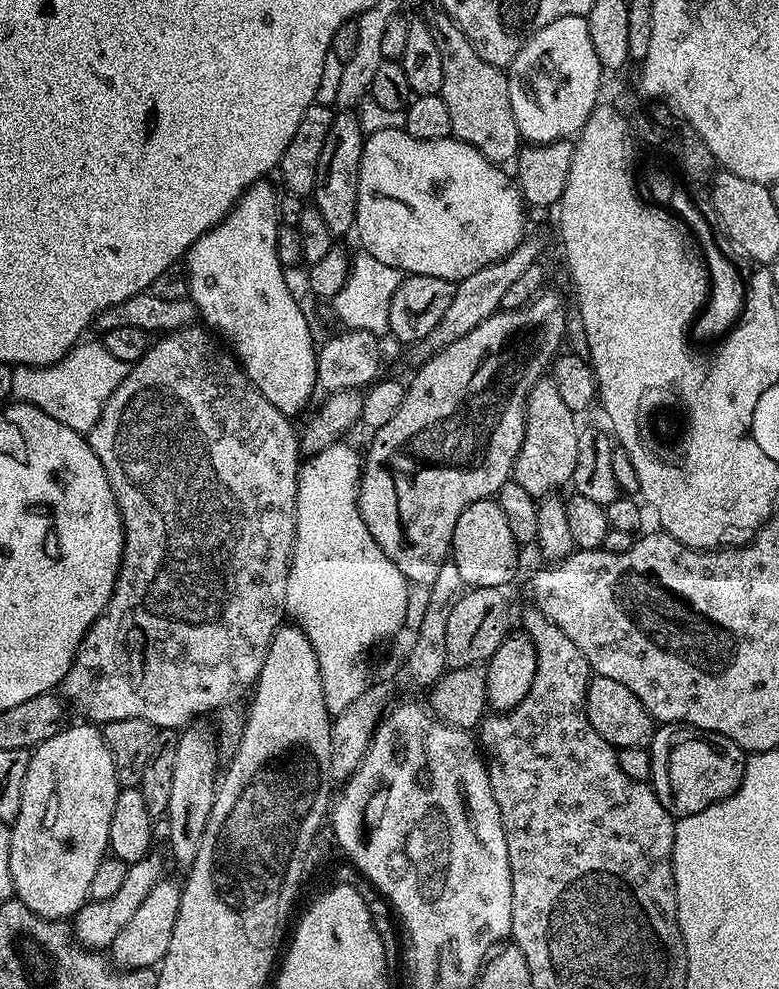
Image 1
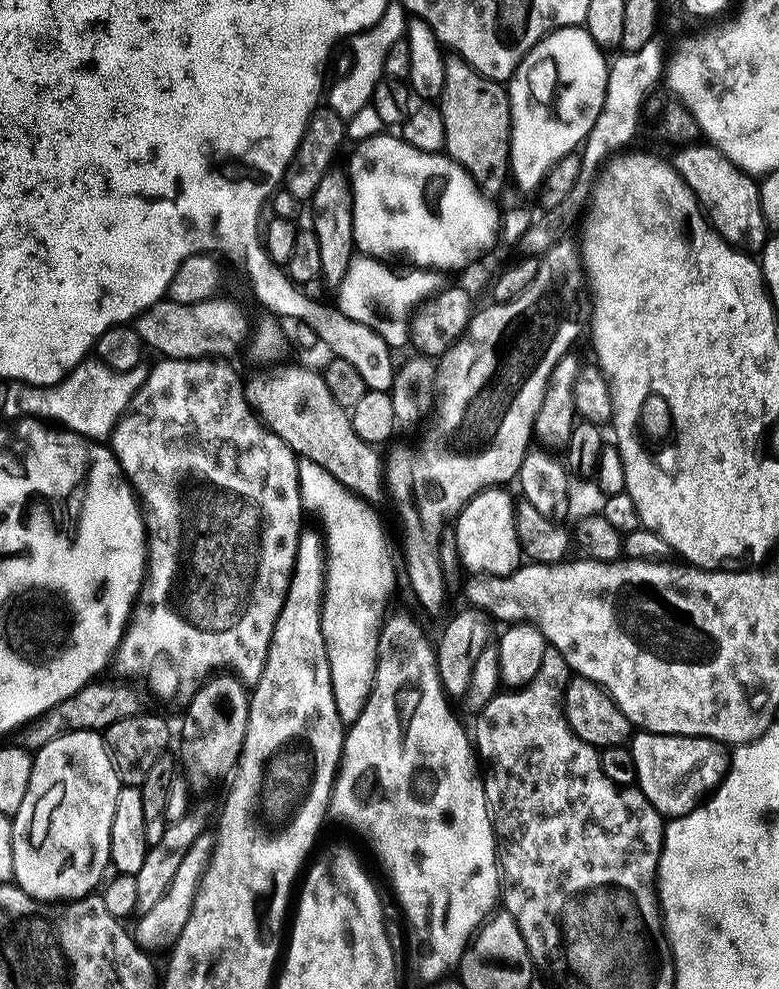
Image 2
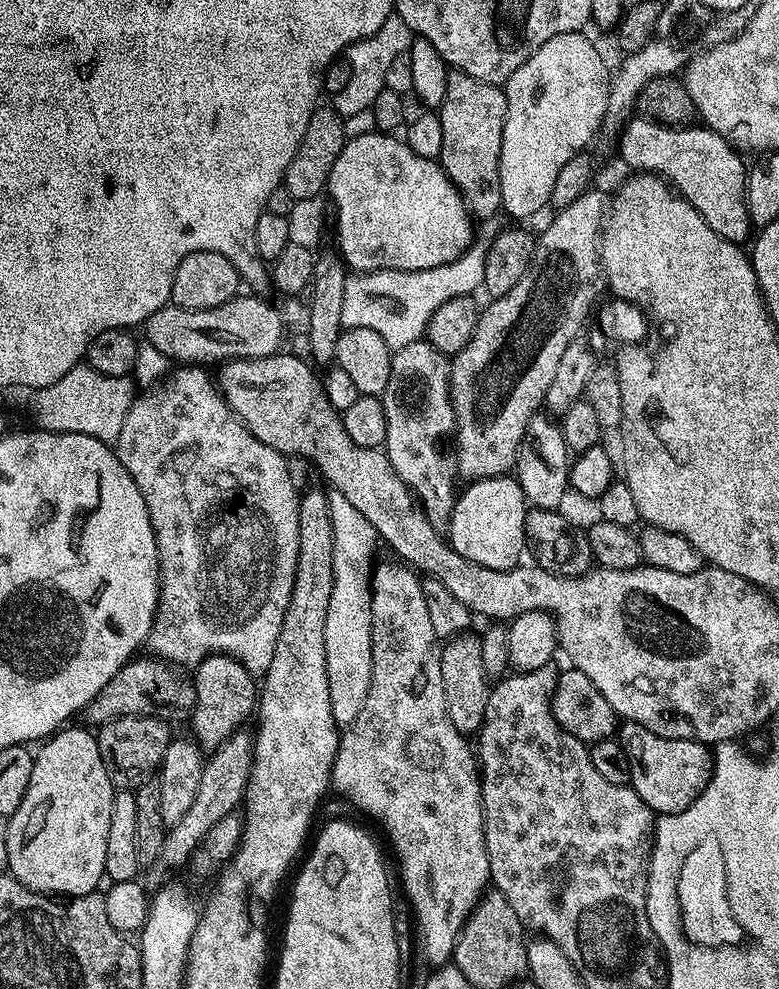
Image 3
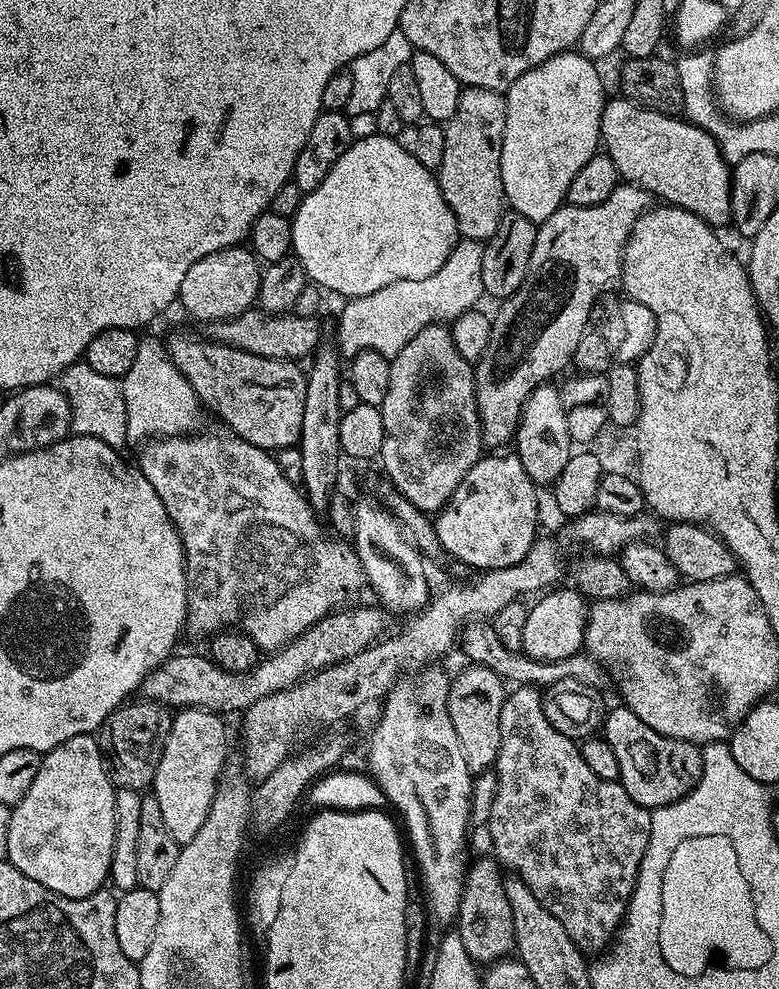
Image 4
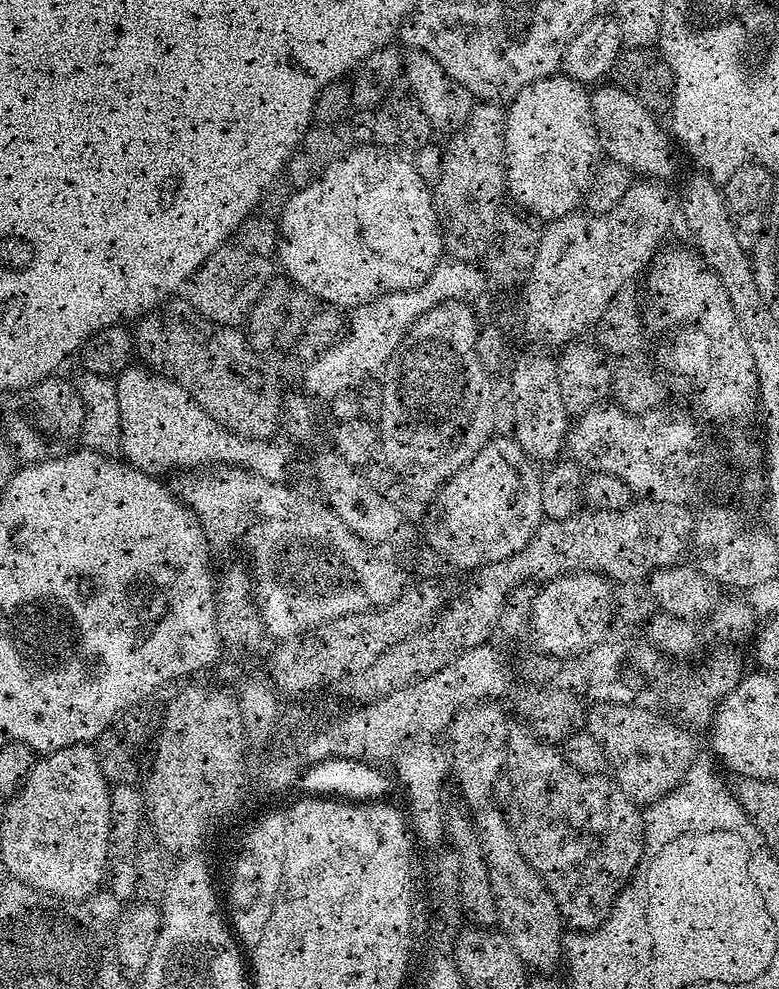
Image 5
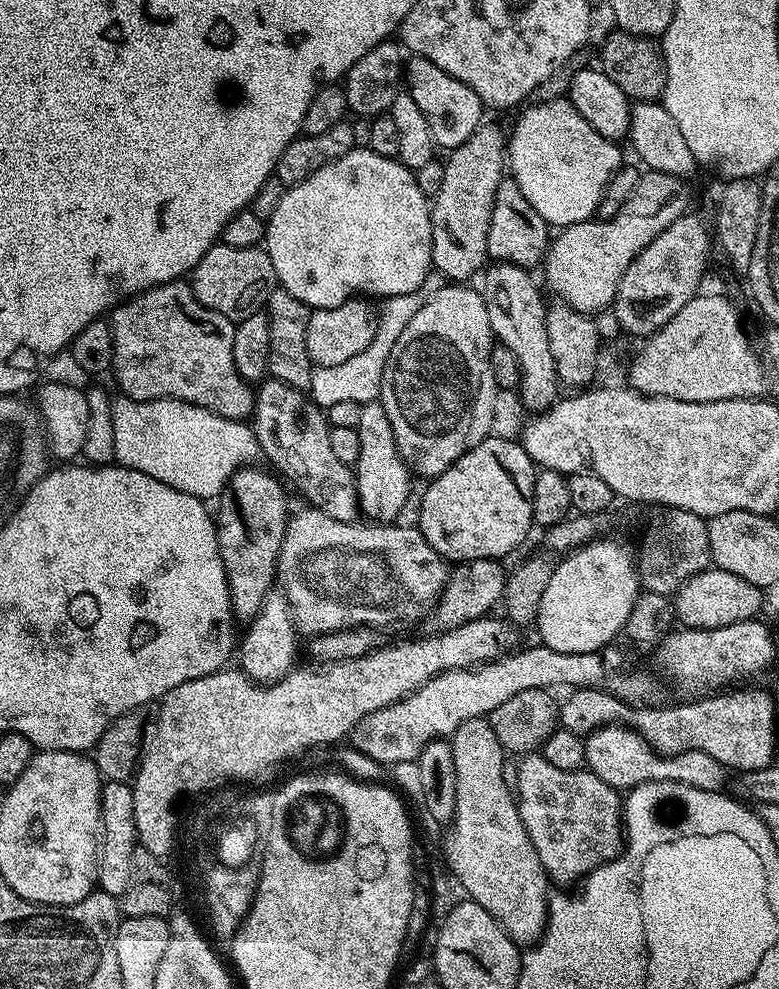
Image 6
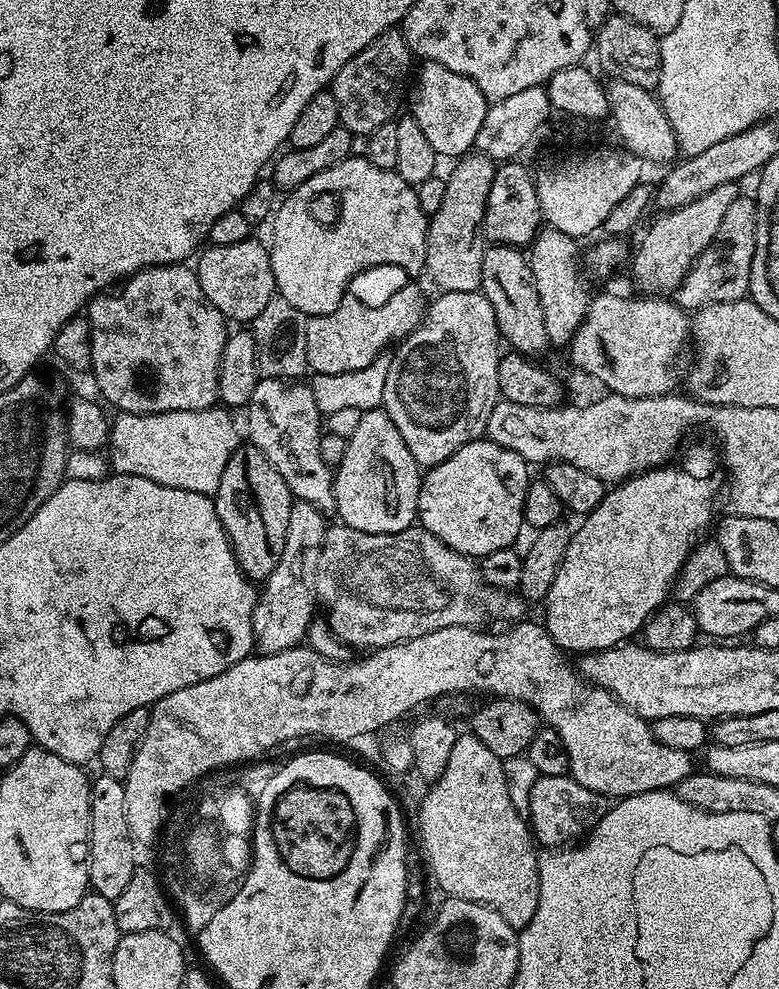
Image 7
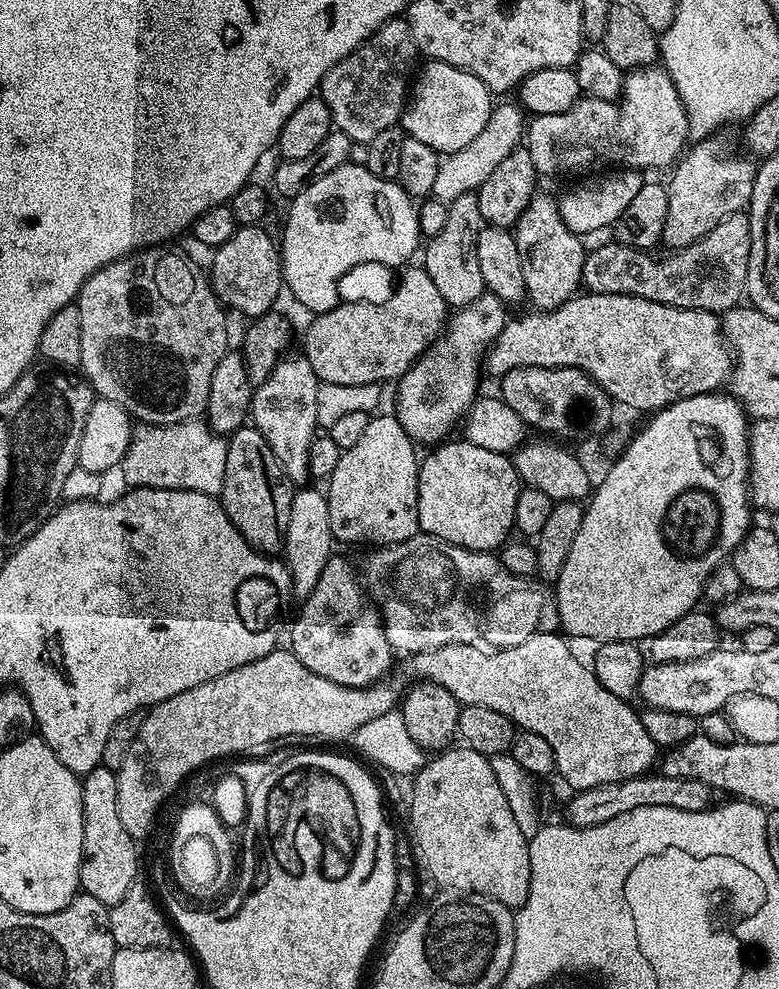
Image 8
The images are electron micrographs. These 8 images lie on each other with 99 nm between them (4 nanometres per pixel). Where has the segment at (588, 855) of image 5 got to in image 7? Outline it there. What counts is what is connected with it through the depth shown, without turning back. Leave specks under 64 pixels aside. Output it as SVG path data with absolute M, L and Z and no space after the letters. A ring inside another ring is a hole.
M541 776L535 777L532 789L528 792L528 812L526 808L526 819L531 827L532 835L543 847L548 850L559 850L573 842L579 841L595 825L596 821L606 811L605 801L596 792L586 790L578 781L567 776Z

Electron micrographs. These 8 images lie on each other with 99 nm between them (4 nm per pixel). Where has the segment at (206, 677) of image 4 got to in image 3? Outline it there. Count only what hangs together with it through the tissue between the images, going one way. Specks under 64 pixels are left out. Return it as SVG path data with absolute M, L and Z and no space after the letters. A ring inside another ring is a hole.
M133 659L125 664L120 669L120 673L88 703L86 715L88 715L89 725L99 726L119 716L138 716L147 713L151 709L148 708L151 704L169 704L172 708L185 708L185 710L195 705L196 689L193 681L183 680L176 673L179 671L175 667L169 667L163 659L151 659Z

